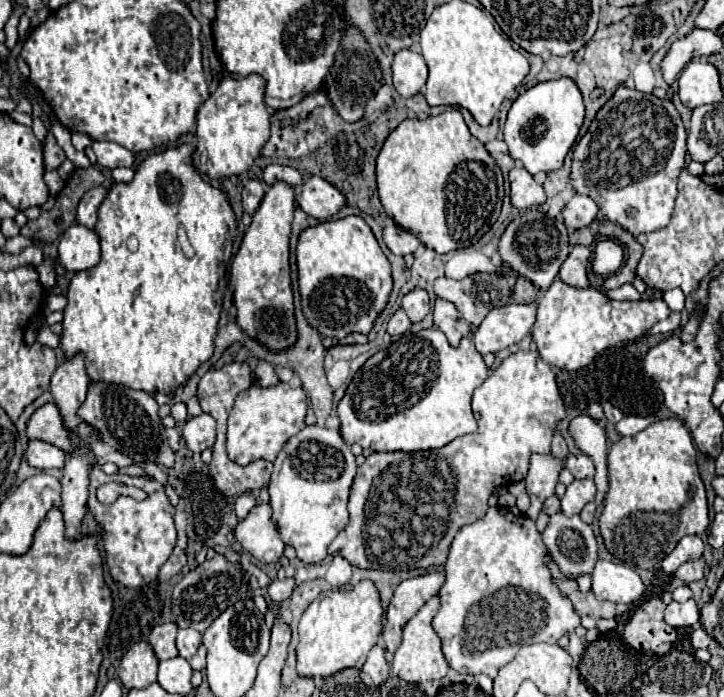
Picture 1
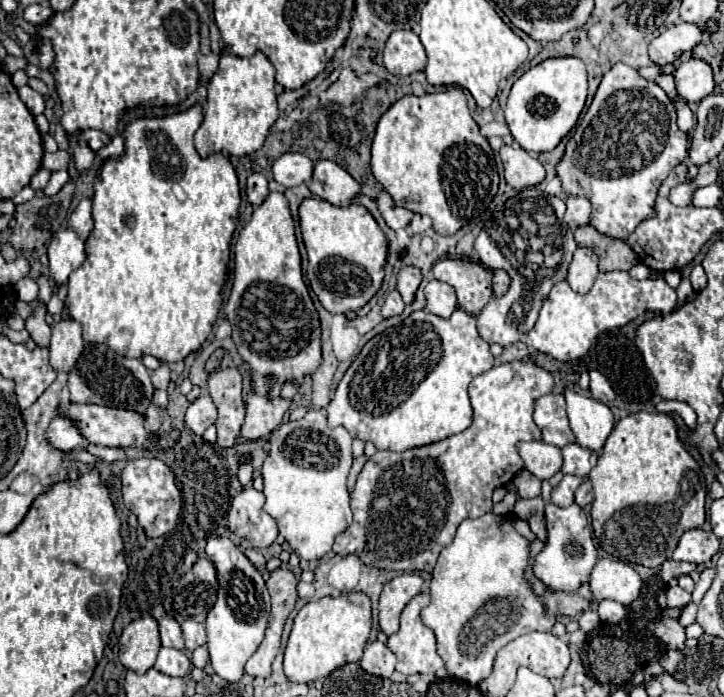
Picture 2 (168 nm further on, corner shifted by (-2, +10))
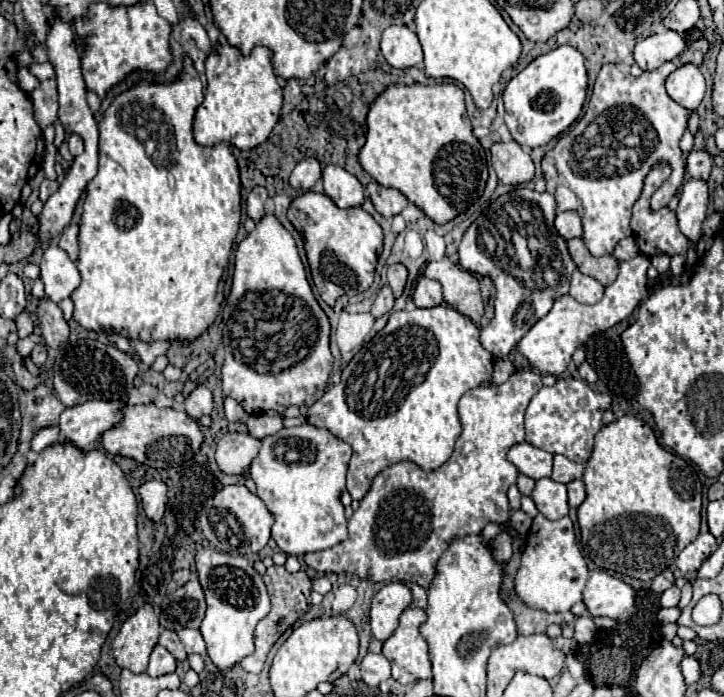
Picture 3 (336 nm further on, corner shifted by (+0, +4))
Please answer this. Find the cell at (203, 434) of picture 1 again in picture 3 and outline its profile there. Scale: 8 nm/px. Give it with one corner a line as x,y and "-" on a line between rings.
198,386
184,402
184,410
190,418
194,420
200,420
204,414
210,414
212,412
212,394
208,388
204,386

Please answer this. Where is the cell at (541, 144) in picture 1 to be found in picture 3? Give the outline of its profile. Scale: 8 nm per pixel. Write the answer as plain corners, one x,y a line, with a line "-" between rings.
560,46
530,62
504,90
506,126
512,138
526,148
538,148
562,134
582,112
588,76
582,54
572,46

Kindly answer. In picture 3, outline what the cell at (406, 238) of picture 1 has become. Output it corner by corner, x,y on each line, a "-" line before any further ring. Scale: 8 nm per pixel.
370,182
366,186
366,190
368,190
368,196
370,196
376,212
380,212
388,220
392,220
396,214
400,214
408,206
408,200
398,190
384,188
378,182

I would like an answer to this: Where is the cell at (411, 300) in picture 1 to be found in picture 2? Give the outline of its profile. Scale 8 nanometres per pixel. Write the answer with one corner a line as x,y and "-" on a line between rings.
414,266
400,268
398,280
396,280
396,290
402,294
406,304
410,304
414,300
414,292
416,292
420,280
422,280
422,274
418,268
414,268

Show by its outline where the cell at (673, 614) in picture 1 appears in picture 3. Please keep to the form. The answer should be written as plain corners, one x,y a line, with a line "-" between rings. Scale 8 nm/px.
678,586
668,588
668,590
662,592
662,596
660,596
660,604
662,604
664,608
678,606
678,602
680,602
680,588
678,588

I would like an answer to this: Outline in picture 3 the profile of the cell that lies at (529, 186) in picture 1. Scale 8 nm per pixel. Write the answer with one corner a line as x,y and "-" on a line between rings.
514,140
492,146
492,166
502,184
518,186
534,180
534,162
530,154
524,152

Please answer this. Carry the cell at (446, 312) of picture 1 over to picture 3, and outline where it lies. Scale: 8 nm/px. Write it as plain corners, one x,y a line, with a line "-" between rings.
422,276
418,280
418,286
416,286
412,298
414,298
414,302
416,302
418,308
440,306
444,302
444,298
442,298
442,286
440,286
440,282

